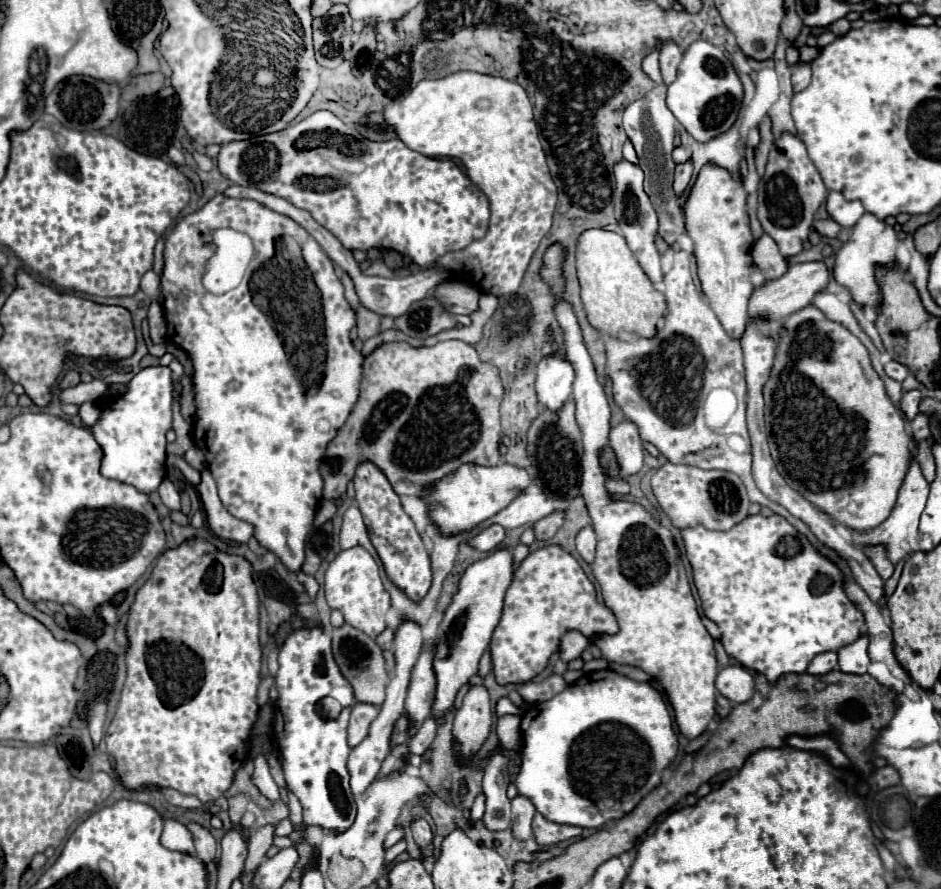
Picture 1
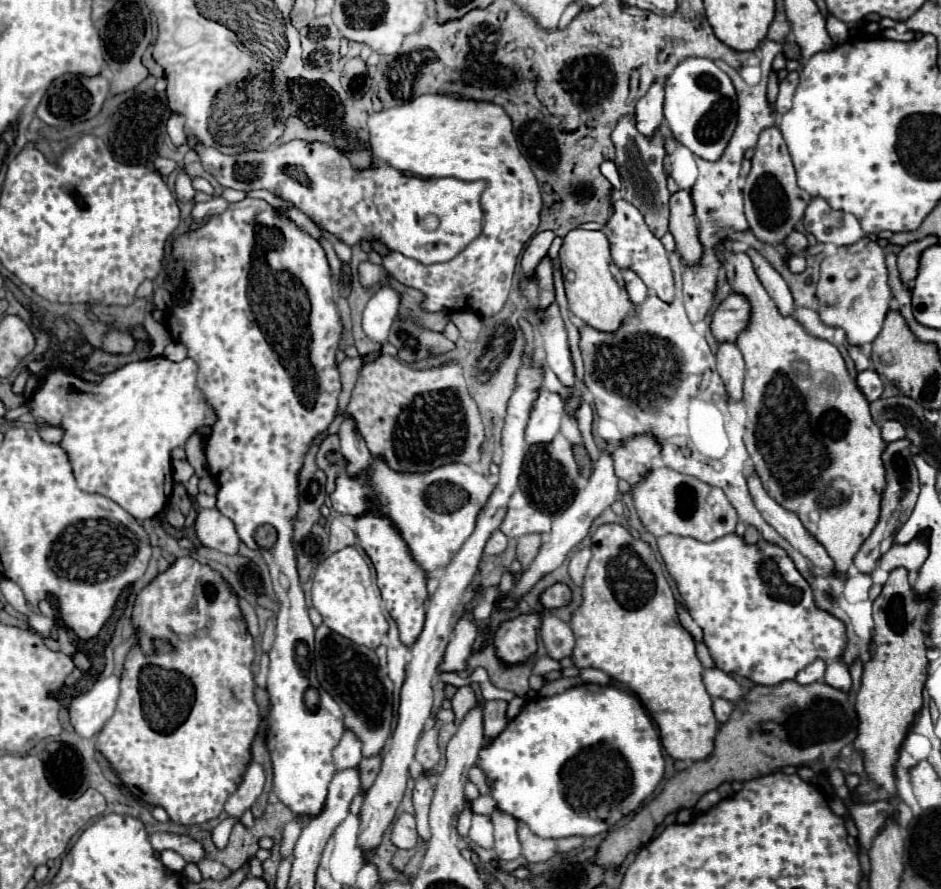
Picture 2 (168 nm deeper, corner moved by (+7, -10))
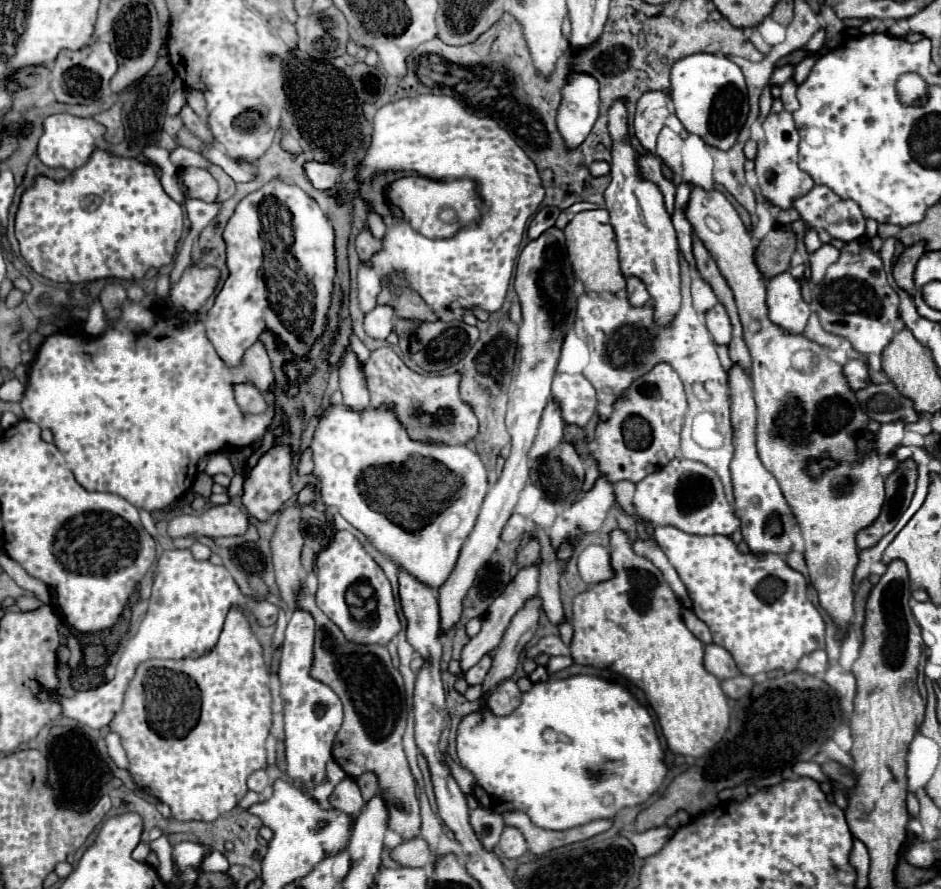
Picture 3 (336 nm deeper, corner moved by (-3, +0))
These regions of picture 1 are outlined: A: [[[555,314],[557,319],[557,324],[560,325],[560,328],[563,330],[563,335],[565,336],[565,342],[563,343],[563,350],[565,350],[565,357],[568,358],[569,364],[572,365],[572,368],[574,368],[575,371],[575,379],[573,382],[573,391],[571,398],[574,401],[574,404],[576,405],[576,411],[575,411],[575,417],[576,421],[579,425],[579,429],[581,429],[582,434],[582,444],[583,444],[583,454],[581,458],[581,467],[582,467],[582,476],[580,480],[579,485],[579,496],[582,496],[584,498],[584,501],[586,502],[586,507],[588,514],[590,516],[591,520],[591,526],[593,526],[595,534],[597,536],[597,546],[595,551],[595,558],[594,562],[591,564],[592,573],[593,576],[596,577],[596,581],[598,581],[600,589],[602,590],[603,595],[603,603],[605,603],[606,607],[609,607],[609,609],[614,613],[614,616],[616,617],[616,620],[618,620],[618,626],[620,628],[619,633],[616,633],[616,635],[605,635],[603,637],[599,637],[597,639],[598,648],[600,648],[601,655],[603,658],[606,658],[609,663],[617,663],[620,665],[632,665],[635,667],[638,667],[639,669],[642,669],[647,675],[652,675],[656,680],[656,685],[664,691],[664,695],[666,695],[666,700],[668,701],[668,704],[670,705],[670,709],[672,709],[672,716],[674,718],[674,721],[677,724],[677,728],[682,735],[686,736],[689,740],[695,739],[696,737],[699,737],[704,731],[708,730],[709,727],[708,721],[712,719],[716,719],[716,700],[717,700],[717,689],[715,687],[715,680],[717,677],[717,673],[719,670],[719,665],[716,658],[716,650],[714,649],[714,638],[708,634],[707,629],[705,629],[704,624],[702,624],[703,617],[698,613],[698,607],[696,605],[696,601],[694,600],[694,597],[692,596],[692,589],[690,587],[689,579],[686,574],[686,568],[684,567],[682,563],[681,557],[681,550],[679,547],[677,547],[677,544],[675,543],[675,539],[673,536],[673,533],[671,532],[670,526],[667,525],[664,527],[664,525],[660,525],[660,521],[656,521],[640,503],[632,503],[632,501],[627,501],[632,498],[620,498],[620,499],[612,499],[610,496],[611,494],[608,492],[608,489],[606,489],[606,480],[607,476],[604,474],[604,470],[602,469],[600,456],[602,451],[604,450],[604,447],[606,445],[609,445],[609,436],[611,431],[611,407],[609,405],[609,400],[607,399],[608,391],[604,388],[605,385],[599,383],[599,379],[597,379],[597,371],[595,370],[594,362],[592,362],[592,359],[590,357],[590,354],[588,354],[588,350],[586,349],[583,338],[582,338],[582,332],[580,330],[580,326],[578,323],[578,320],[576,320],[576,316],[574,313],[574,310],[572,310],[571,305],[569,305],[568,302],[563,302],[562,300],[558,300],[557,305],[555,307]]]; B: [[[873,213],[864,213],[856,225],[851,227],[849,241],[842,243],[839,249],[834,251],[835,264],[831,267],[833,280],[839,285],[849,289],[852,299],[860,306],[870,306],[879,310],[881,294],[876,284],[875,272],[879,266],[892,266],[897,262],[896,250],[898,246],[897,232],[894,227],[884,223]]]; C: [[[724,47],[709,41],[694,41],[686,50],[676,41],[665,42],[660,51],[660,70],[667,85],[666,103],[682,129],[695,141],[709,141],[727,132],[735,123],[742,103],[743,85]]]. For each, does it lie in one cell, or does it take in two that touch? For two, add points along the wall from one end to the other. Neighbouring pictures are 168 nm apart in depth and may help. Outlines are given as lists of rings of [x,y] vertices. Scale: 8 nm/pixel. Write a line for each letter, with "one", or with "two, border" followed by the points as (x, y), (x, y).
A: one
B: one
C: two, border (685, 50), (677, 66), (675, 78), (667, 86)

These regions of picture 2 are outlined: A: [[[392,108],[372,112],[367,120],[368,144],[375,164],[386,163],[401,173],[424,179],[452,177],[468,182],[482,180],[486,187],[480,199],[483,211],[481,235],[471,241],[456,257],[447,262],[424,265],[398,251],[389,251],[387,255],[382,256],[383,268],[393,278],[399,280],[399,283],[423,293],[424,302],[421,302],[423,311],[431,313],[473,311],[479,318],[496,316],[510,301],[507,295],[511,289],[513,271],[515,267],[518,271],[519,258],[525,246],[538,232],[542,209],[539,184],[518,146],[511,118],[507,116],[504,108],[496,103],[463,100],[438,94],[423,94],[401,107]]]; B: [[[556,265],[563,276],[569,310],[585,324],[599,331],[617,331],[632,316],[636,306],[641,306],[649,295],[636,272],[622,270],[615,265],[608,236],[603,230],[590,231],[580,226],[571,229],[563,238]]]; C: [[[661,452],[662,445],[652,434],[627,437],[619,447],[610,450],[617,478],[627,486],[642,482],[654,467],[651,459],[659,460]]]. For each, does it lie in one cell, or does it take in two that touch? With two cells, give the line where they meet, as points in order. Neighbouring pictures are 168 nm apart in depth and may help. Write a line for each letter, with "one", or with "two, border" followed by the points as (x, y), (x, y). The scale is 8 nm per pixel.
A: one
B: two, border (622, 270), (621, 275), (625, 290), (628, 298), (635, 306)
C: one

